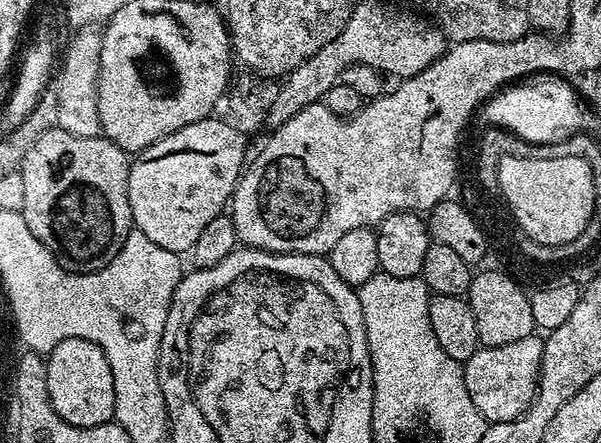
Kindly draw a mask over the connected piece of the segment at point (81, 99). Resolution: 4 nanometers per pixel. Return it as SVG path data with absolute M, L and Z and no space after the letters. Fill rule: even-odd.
M80 28L75 31L68 51L63 51L62 61L58 66L58 73L54 78L54 85L58 92L58 120L59 129L70 132L74 136L101 137L100 121L98 120L98 100L96 99L96 85L100 79L100 36L101 31L96 28Z

